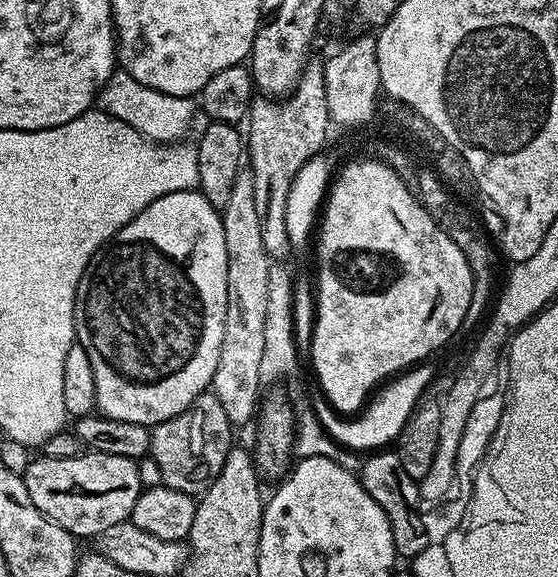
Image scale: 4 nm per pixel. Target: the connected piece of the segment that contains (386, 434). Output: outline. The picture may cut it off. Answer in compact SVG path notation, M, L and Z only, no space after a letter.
M423 362L400 375L390 379L382 385L364 406L362 412L352 418L342 418L338 411L334 410L324 397L323 391L317 384L311 385L309 390L309 408L317 416L320 424L326 428L326 432L335 442L342 444L347 449L356 452L373 452L394 443L405 426L405 422L412 414L421 392L434 381L435 372Z

